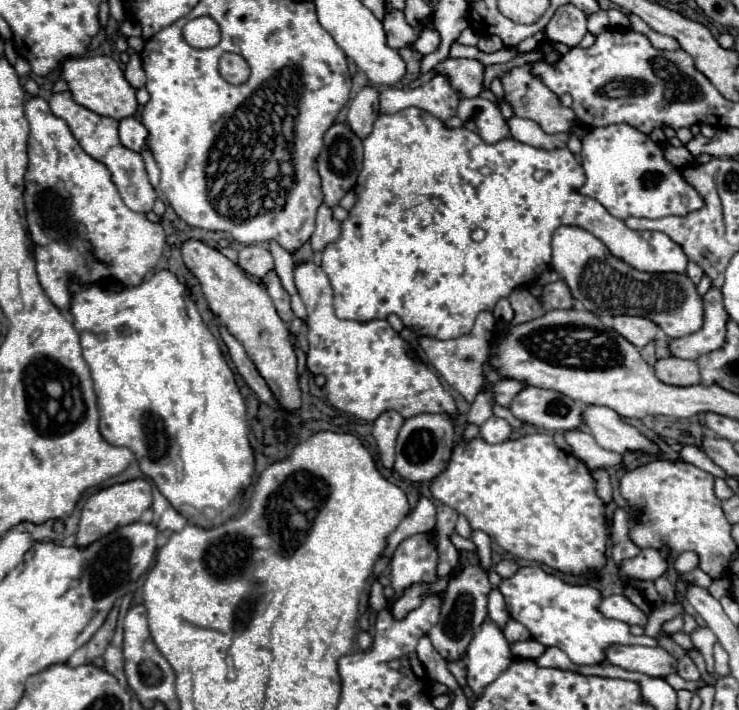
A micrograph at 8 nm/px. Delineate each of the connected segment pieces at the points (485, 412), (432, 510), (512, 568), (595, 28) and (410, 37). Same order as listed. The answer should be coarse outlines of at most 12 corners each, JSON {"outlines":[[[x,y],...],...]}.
{"outlines":[[[480,392],[470,406],[468,424],[482,426],[492,416],[492,394]],[[422,496],[388,536],[382,556],[390,558],[408,536],[436,526],[436,506]],[[502,560],[494,566],[500,578],[510,578],[518,570],[516,562]],[[606,10],[588,18],[588,32],[600,34],[608,28]],[[386,10],[382,20],[390,48],[406,48],[418,36],[402,10]]]}

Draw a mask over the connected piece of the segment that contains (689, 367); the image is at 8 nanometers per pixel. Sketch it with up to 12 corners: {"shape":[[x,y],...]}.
{"shape":[[678,356],[656,360],[654,372],[664,384],[700,382],[698,364]]}

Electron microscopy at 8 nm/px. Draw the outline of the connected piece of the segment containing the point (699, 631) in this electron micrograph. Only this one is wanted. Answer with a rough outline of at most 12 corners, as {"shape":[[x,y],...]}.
{"shape":[[696,628],[692,644],[702,652],[708,674],[714,674],[712,646],[716,636]]}

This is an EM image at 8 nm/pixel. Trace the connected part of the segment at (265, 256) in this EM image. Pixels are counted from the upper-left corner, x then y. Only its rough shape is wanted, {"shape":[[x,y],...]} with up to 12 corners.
{"shape":[[258,244],[240,250],[244,272],[264,278],[274,270],[272,254]]}

